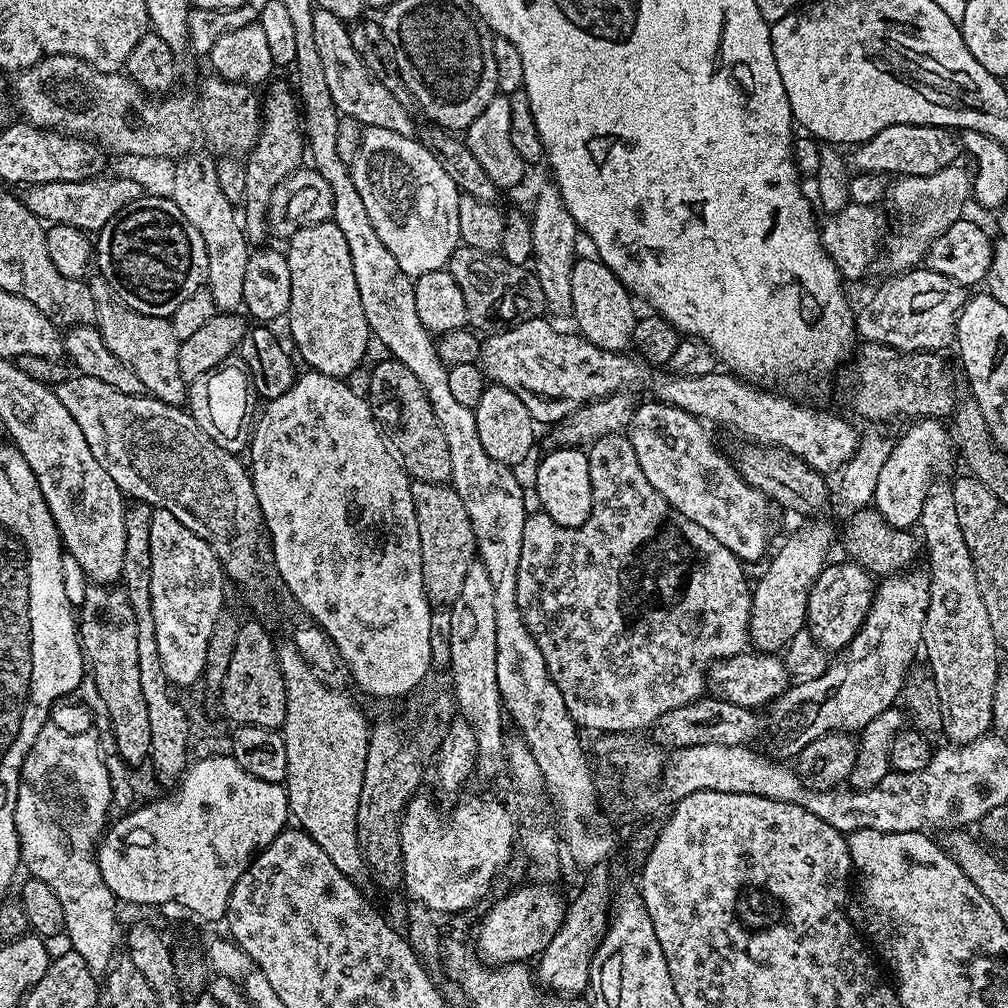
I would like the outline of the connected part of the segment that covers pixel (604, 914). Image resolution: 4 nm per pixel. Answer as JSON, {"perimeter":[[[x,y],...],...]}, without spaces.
{"perimeter":[[[588,884],[580,892],[580,900],[567,905],[564,925],[554,934],[550,946],[546,946],[534,964],[534,976],[545,989],[565,998],[576,998],[580,991],[589,987],[590,966],[600,944],[608,931],[610,919],[610,892],[600,884]]]}

